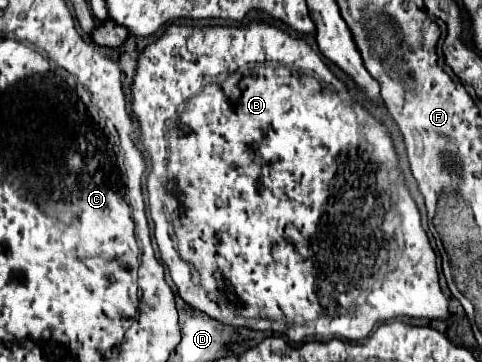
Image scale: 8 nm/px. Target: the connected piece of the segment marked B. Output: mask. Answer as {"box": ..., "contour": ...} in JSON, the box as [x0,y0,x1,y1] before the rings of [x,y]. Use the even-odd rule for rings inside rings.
{"box":[131,21,449,343],"contour":[[[257,21],[247,27],[171,25],[161,39],[145,47],[141,53],[131,91],[133,113],[141,125],[141,141],[153,161],[153,171],[147,177],[147,191],[149,201],[157,205],[151,207],[151,219],[155,223],[159,255],[163,265],[169,267],[177,293],[193,309],[199,309],[227,325],[279,331],[293,343],[301,342],[303,337],[329,339],[337,335],[339,339],[357,342],[370,336],[375,325],[397,315],[425,319],[445,319],[449,315],[447,297],[439,287],[435,253],[421,227],[419,209],[403,185],[403,175],[397,167],[397,155],[387,129],[379,121],[365,123],[357,119],[351,103],[339,97],[339,91],[347,91],[345,85],[303,39],[295,39],[281,29]]]}

